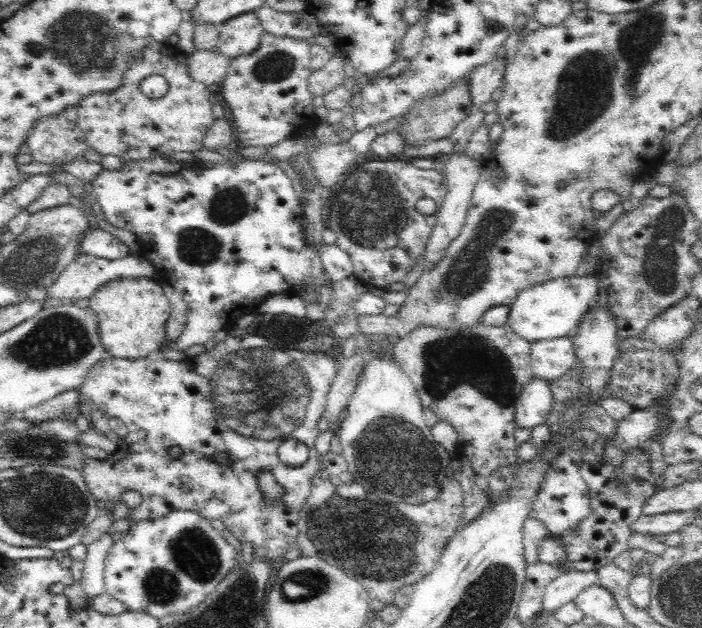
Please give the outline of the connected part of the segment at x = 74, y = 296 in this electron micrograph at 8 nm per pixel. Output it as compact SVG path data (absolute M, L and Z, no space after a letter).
M82 252L74 262L71 262L60 273L60 276L48 288L46 298L70 303L77 300L90 299L96 293L96 290L101 285L107 284L109 280L137 278L138 276L157 279L156 269L151 265L151 262L138 254L130 254L121 259L108 260Z

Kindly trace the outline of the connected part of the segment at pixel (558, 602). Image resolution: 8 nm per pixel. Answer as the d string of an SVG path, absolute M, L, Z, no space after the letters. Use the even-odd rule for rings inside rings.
M593 570L562 572L545 588L542 609L556 610L572 600L574 596L578 596L582 590L597 583L598 575Z

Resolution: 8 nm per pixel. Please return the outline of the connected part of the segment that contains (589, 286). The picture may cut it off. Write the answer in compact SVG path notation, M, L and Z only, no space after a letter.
M562 276L531 288L526 288L514 300L512 305L509 305L509 313L507 325L522 338L528 342L552 340L556 338L566 337L568 333L575 329L578 320L582 318L584 312L593 306L598 293L598 283L595 276Z

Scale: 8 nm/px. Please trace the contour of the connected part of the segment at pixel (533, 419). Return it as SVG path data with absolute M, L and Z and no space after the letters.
M536 375L522 388L515 402L515 421L518 427L534 428L544 423L552 406L552 391L548 380Z

